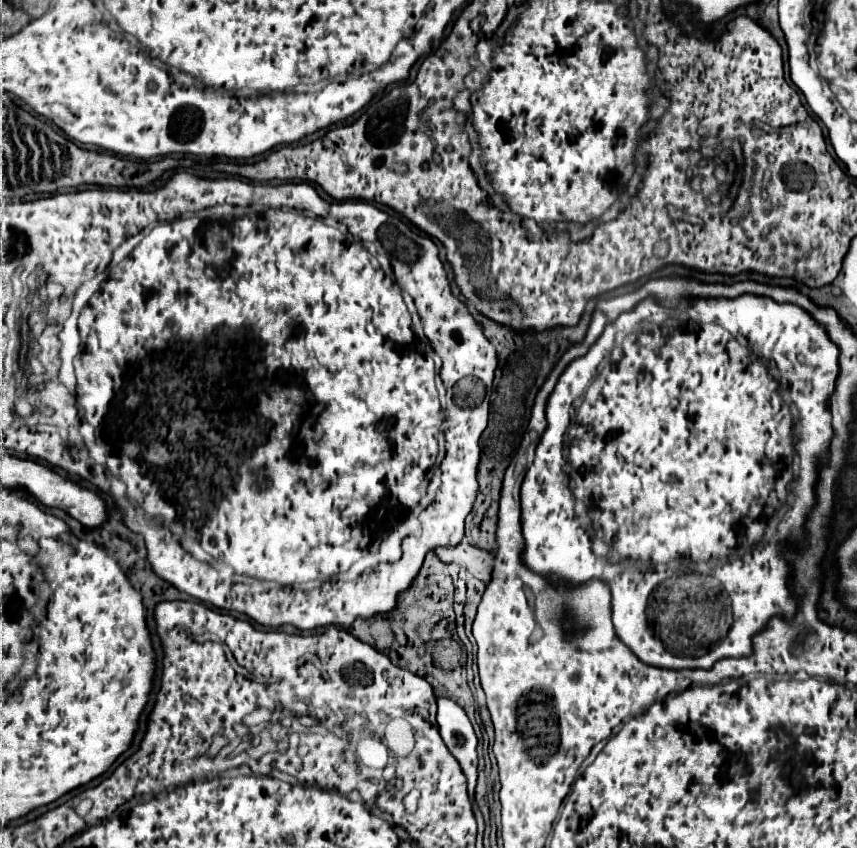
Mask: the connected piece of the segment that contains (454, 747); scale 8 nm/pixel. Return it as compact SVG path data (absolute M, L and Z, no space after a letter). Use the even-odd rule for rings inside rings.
M440 697L438 699L438 729L448 747L448 751L460 763L468 779L468 795L474 799L478 778L478 737L474 727L460 705Z

